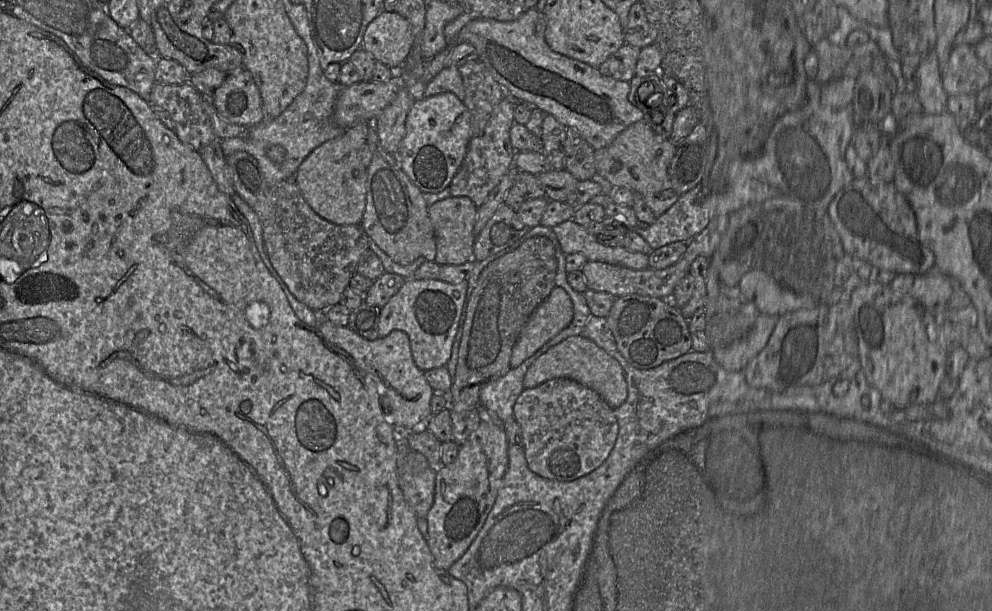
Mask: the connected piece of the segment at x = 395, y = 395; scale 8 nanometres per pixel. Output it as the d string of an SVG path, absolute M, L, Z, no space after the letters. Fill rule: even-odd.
M321 319L318 328L329 342L347 352L356 365L376 382L380 392L388 397L389 419L396 430L414 430L425 425L432 415L434 390L414 362L410 340L405 332L393 330L385 337L368 340L349 327L335 325L327 319Z

